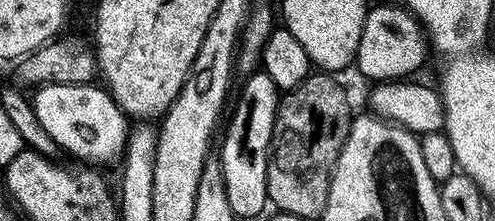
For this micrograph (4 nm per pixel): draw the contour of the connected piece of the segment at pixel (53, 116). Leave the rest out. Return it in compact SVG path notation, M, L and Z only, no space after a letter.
M50 82L39 87L31 95L30 101L39 123L46 128L63 153L81 158L84 161L81 163L105 168L111 162L119 163L123 159L130 122L108 90L103 85L96 85L67 86Z

